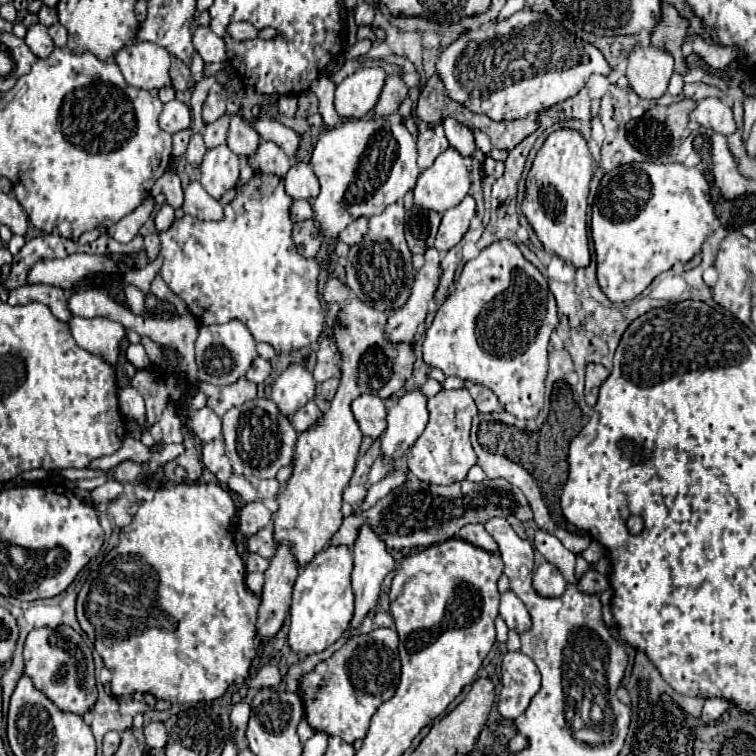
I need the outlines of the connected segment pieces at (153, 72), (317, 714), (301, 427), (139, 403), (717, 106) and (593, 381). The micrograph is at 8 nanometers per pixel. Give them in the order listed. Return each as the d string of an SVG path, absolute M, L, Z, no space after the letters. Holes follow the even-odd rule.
M138 41L136 45L122 49L116 55L116 63L126 83L138 89L150 91L172 85L172 79L168 75L170 53L154 43Z
M378 627L368 635L352 637L330 659L320 661L310 673L300 677L304 717L314 731L338 735L346 743L364 739L376 709L392 699L400 683L398 633ZM384 689L384 691L378 691Z
M310 401L304 409L300 409L296 415L292 415L292 425L298 433L308 431L310 427L314 427L314 423L318 423L318 419L322 419L322 411L318 409L318 405L314 401Z
M124 387L118 391L118 399L120 399L120 409L126 417L132 417L136 423L144 423L146 421L146 409L144 409L144 399L142 395L134 389L134 387Z
M704 99L692 111L692 117L698 125L718 131L722 135L732 135L736 131L736 123L732 117L732 109L724 105L720 99Z
M586 363L586 403L594 405L600 385L608 379L610 371L600 363Z

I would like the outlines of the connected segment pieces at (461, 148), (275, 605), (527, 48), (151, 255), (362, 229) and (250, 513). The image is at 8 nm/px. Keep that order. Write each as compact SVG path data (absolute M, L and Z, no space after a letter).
M446 117L446 119L442 121L442 127L444 127L446 139L450 141L450 145L452 145L460 155L470 157L470 155L476 153L474 135L472 135L472 131L470 131L466 125L458 123L458 121L452 119L452 117Z
M278 545L276 555L270 559L270 567L264 573L266 583L262 591L262 603L258 609L256 633L262 643L268 643L284 625L290 609L294 579L298 577L298 563L288 545Z
M522 9L510 19L496 21L486 29L464 33L442 51L436 69L454 101L462 103L474 113L484 113L494 121L524 119L532 113L540 113L568 97L574 97L586 85L592 73L608 75L612 71L604 55L594 45L568 33L562 23L554 21L550 15L536 13L532 9Z
M157 233L144 236L144 245L148 261L154 261L160 253L160 240Z
M360 217L360 219L356 219L354 223L350 223L342 233L340 233L340 239L346 243L346 245L358 245L362 239L364 239L364 235L366 235L366 231L368 231L368 219L366 217Z
M260 501L246 503L240 509L240 515L238 515L238 533L240 533L240 539L248 539L256 531L266 527L270 523L270 517L272 517L272 513L264 507L264 503L260 503Z

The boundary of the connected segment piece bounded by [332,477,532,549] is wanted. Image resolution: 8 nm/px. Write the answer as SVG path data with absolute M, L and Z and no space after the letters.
M412 477L404 485L390 491L390 495L380 499L372 509L360 515L344 517L342 527L332 537L332 545L342 543L352 547L358 527L362 523L368 523L386 541L390 549L428 547L456 537L456 533L468 523L486 523L492 517L506 519L508 515L514 515L520 521L532 519L532 509L528 505L528 499L522 495L518 487L510 485L506 479L486 479L482 483L470 483L464 479L460 483L438 487L438 485L422 483L420 479Z

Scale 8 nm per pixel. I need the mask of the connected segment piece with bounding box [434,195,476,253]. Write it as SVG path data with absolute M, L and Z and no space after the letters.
M470 195L464 197L464 201L458 207L448 209L442 215L442 223L440 223L440 231L436 235L434 247L440 253L446 253L448 249L452 249L468 231L474 213L476 213L476 203L474 203L474 197Z

